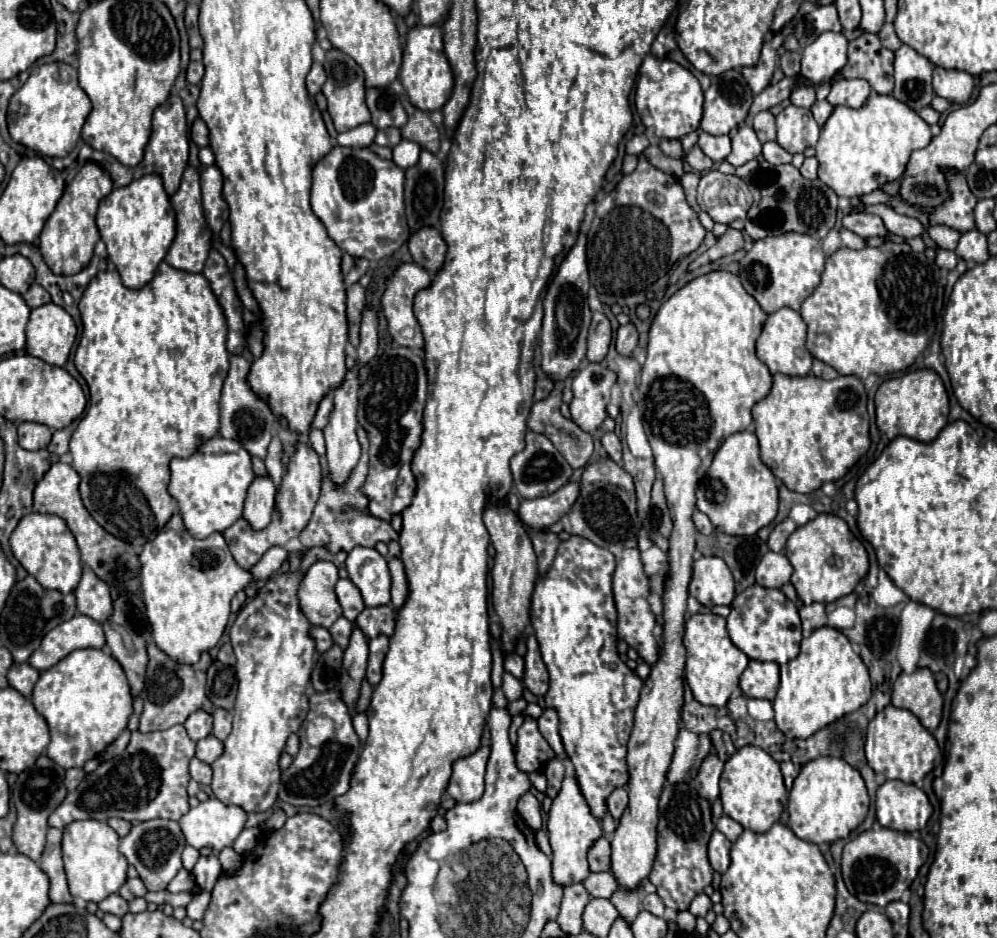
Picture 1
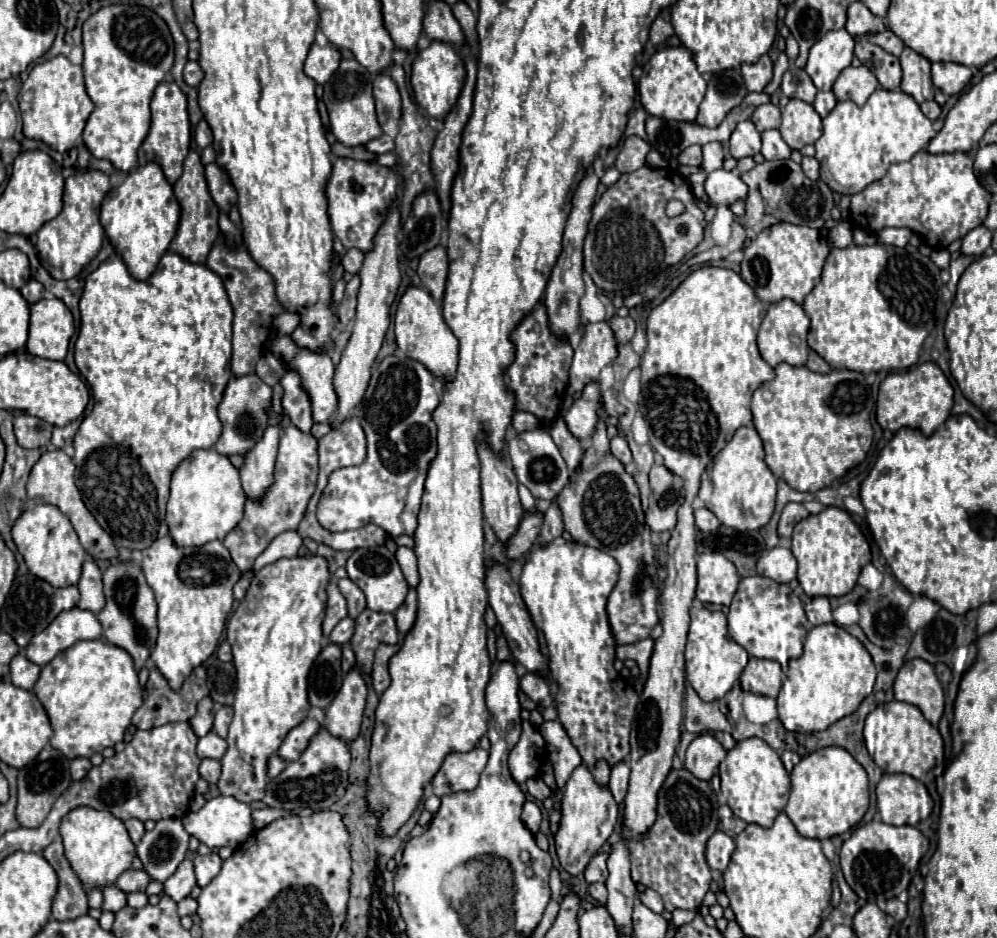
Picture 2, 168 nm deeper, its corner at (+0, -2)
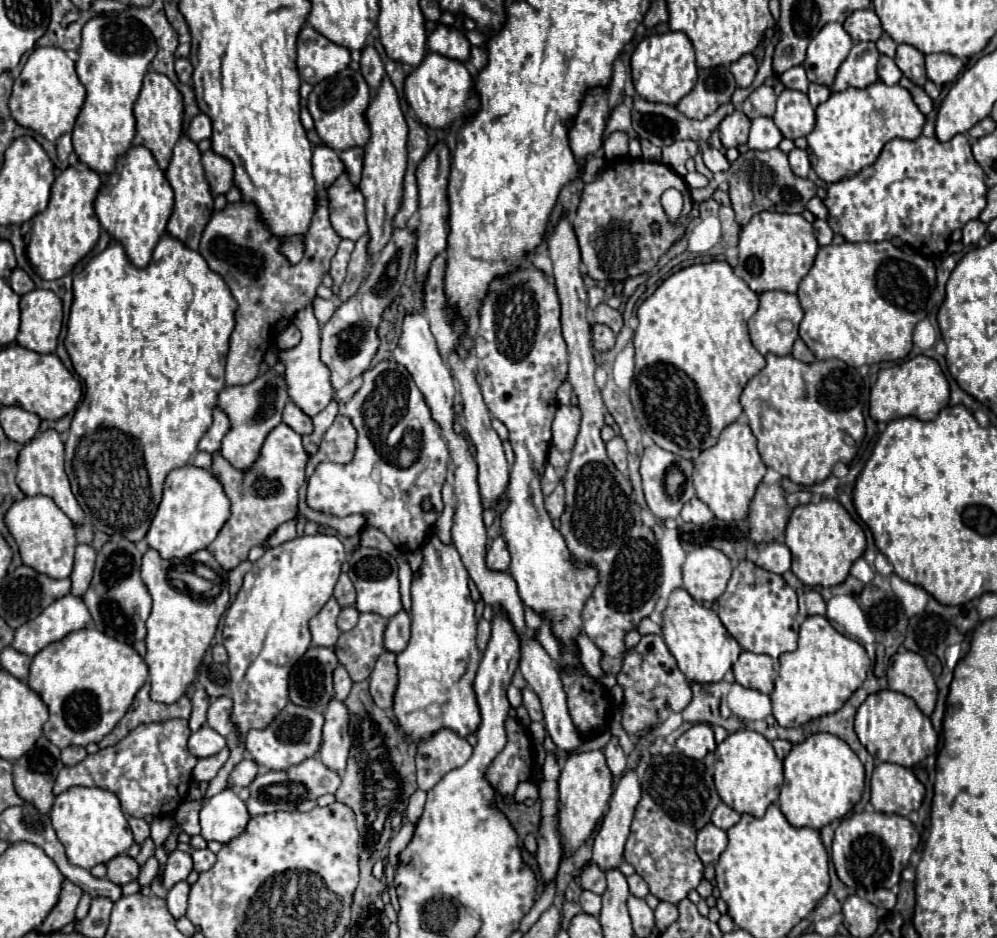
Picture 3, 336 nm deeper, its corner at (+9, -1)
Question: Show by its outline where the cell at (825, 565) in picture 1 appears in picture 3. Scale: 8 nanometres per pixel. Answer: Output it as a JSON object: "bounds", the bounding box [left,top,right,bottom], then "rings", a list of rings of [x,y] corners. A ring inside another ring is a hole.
{"bounds":[785,499,865,587],"rings":[[[835,499],[807,503],[793,509],[787,529],[785,545],[793,555],[791,571],[809,587],[833,587],[847,579],[851,565],[865,553],[865,533]]]}

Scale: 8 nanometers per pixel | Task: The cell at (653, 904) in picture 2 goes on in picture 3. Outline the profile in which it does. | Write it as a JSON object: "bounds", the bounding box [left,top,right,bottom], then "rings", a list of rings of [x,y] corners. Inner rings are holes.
{"bounds":[627,873,649,897],"rings":[[[635,873],[635,875],[631,875],[629,879],[627,879],[627,883],[629,883],[629,891],[631,891],[631,895],[635,895],[635,897],[647,897],[649,895],[649,887],[647,887],[647,883]]]}

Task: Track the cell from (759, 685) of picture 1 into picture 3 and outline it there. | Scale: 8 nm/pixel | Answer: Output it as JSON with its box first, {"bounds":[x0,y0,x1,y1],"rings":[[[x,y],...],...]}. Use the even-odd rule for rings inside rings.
{"bounds":[733,651,775,693],"rings":[[[743,651],[737,663],[733,665],[733,673],[735,673],[735,681],[743,687],[749,687],[761,693],[773,691],[775,667],[769,655],[755,655],[755,653]]]}

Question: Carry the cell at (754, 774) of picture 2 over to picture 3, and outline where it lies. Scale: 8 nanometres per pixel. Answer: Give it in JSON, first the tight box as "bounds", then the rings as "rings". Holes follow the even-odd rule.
{"bounds":[715,731,783,817],"rings":[[[735,731],[731,733],[721,745],[715,749],[715,787],[723,803],[727,803],[733,811],[737,813],[747,813],[755,817],[763,817],[767,807],[777,801],[779,797],[779,787],[783,785],[783,763],[777,759],[771,743],[755,731]]]}

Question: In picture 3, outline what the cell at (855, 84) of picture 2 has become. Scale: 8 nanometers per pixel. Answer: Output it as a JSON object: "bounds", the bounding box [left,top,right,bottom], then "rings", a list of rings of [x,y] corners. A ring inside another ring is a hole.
{"bounds":[831,41,879,91],"rings":[[[873,41],[855,43],[849,57],[839,67],[831,91],[845,91],[849,87],[863,89],[877,81],[877,59],[879,51]]]}

